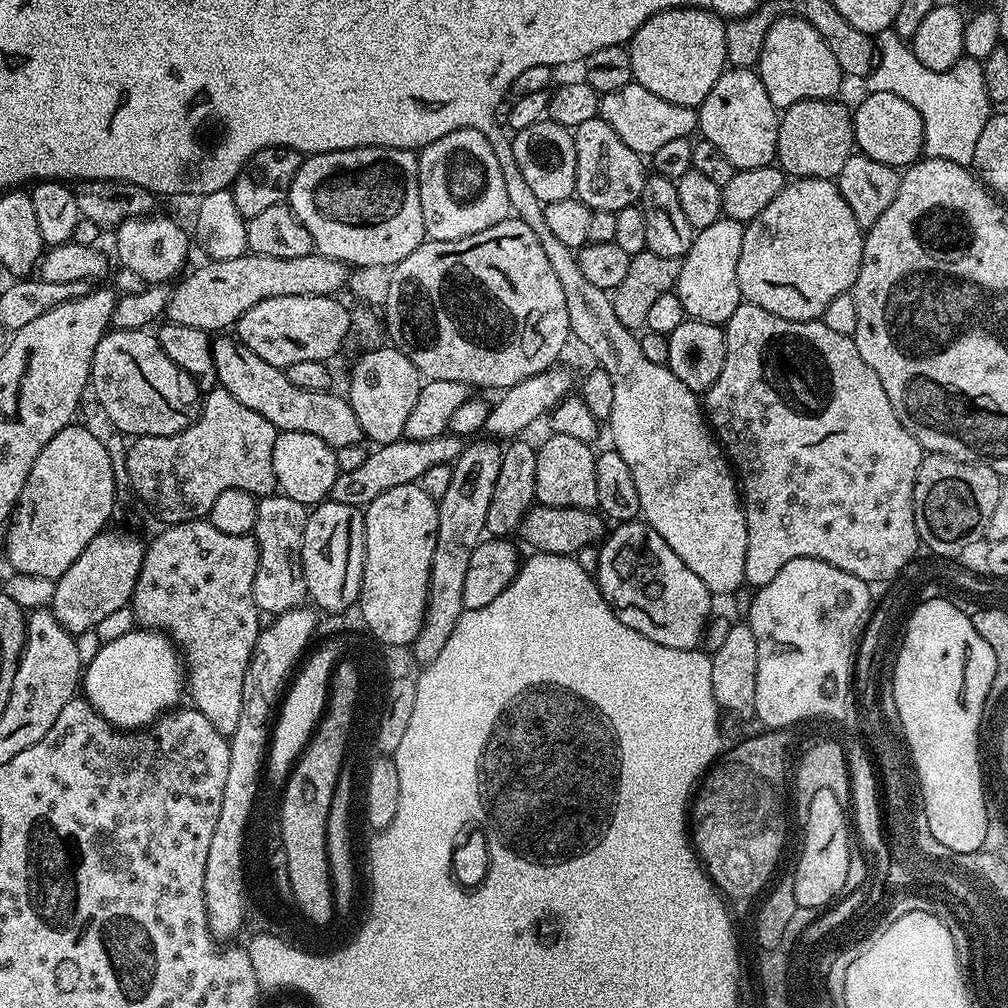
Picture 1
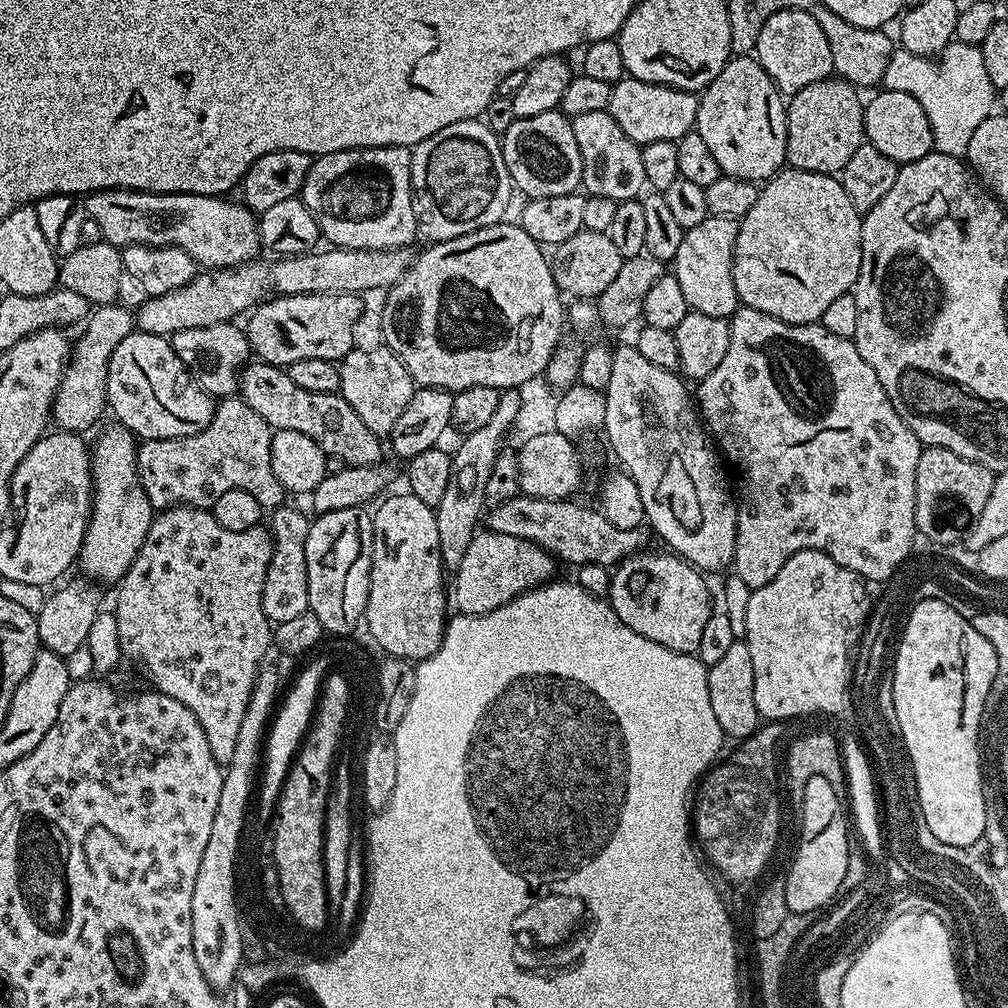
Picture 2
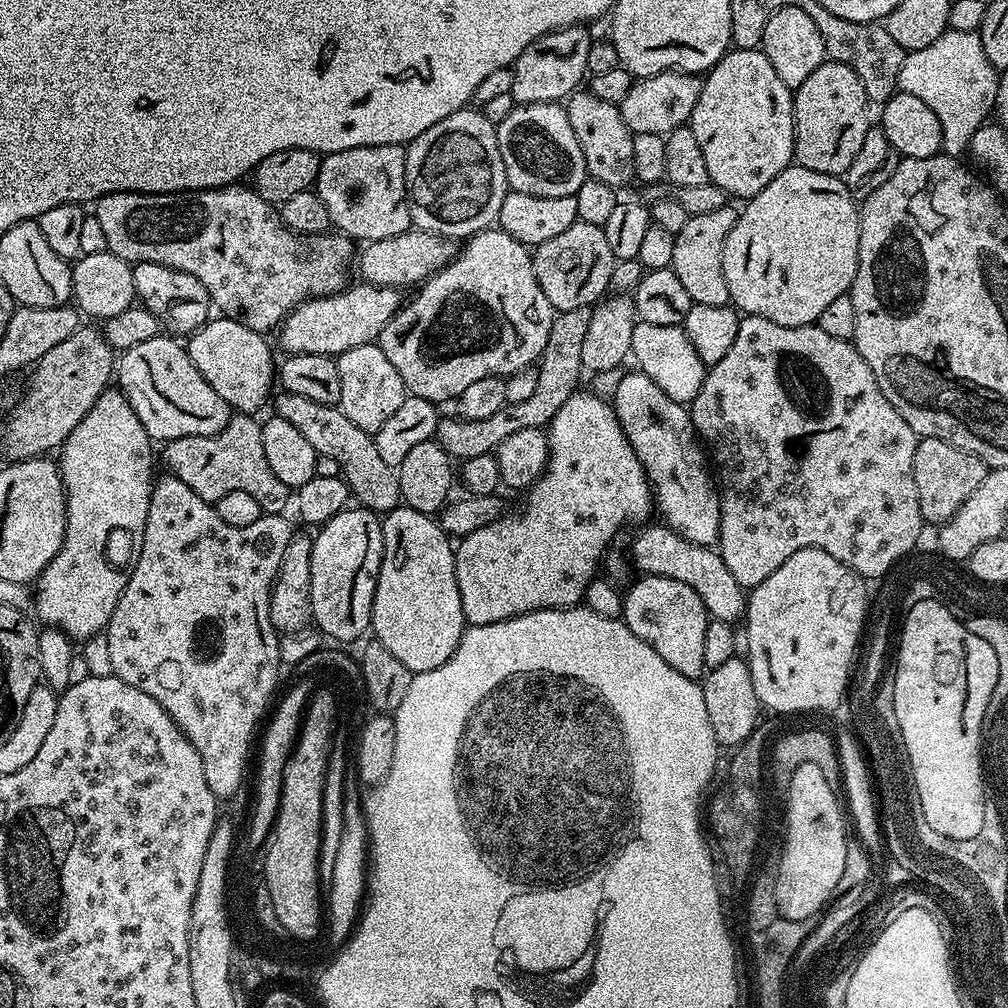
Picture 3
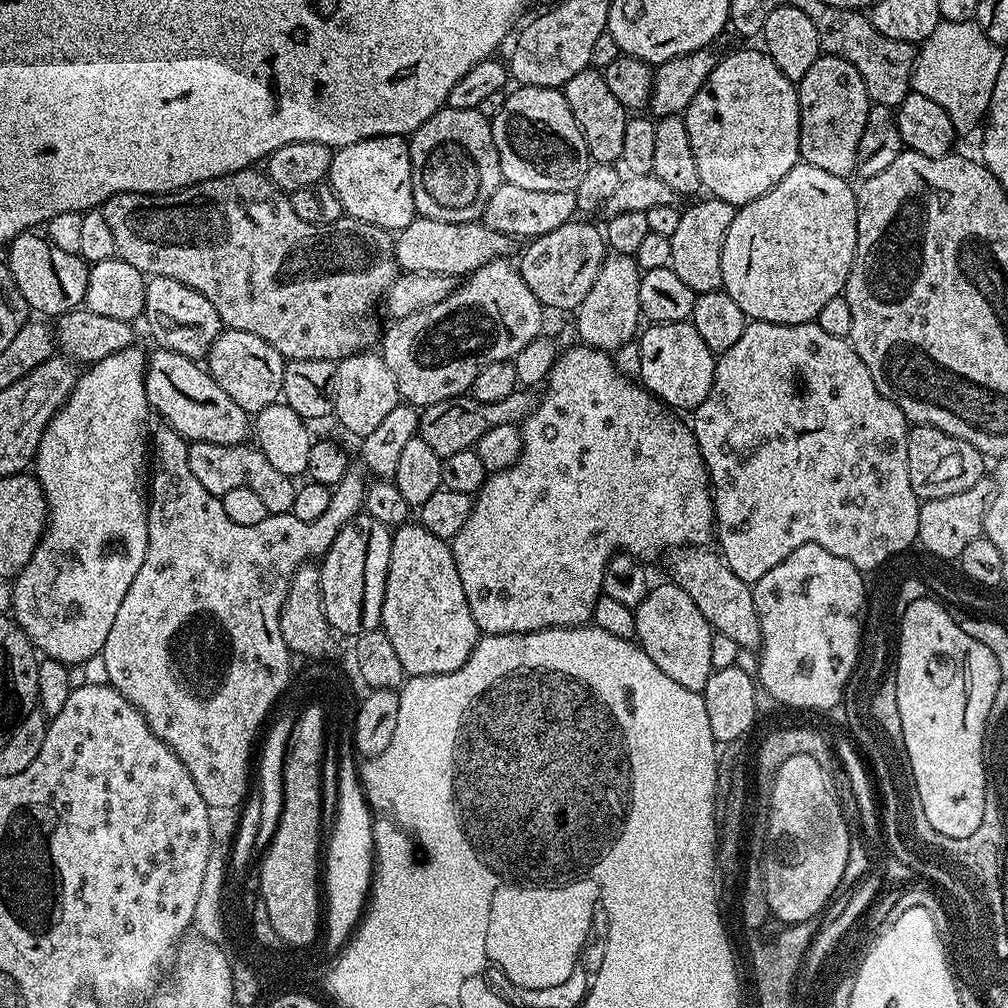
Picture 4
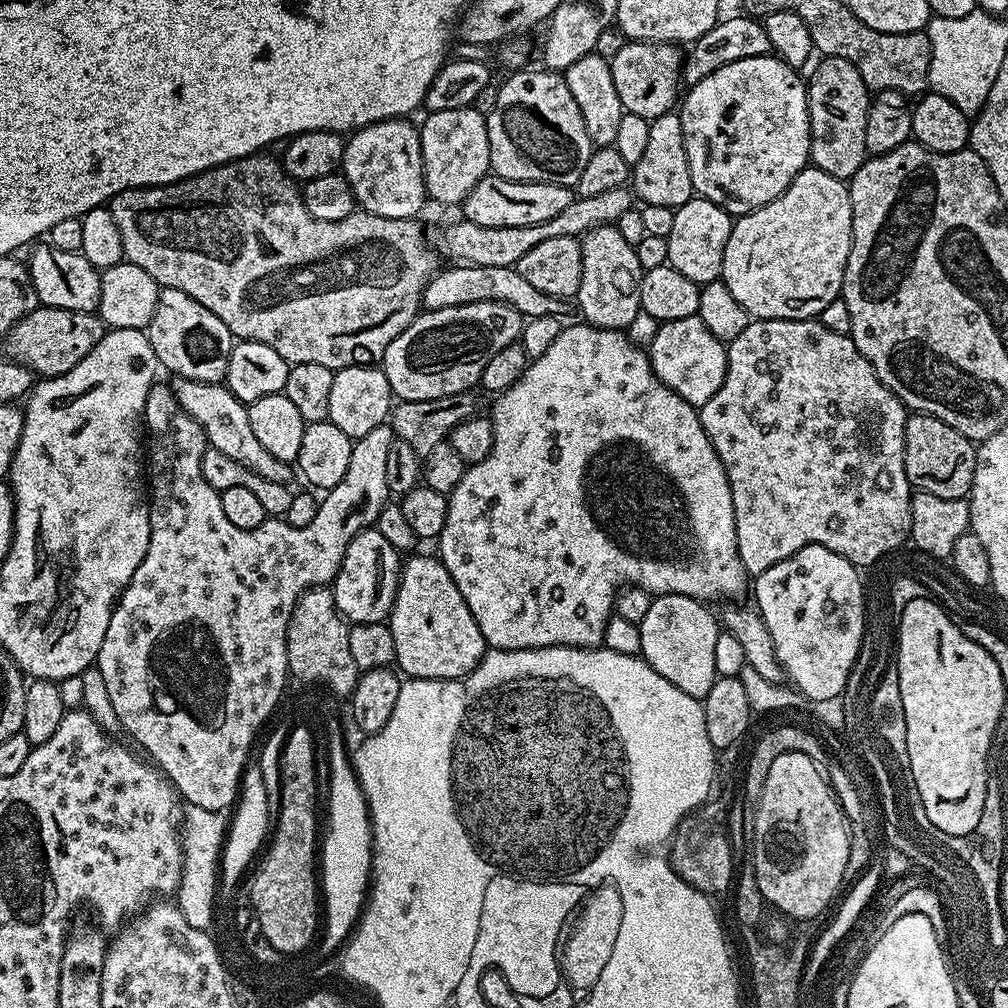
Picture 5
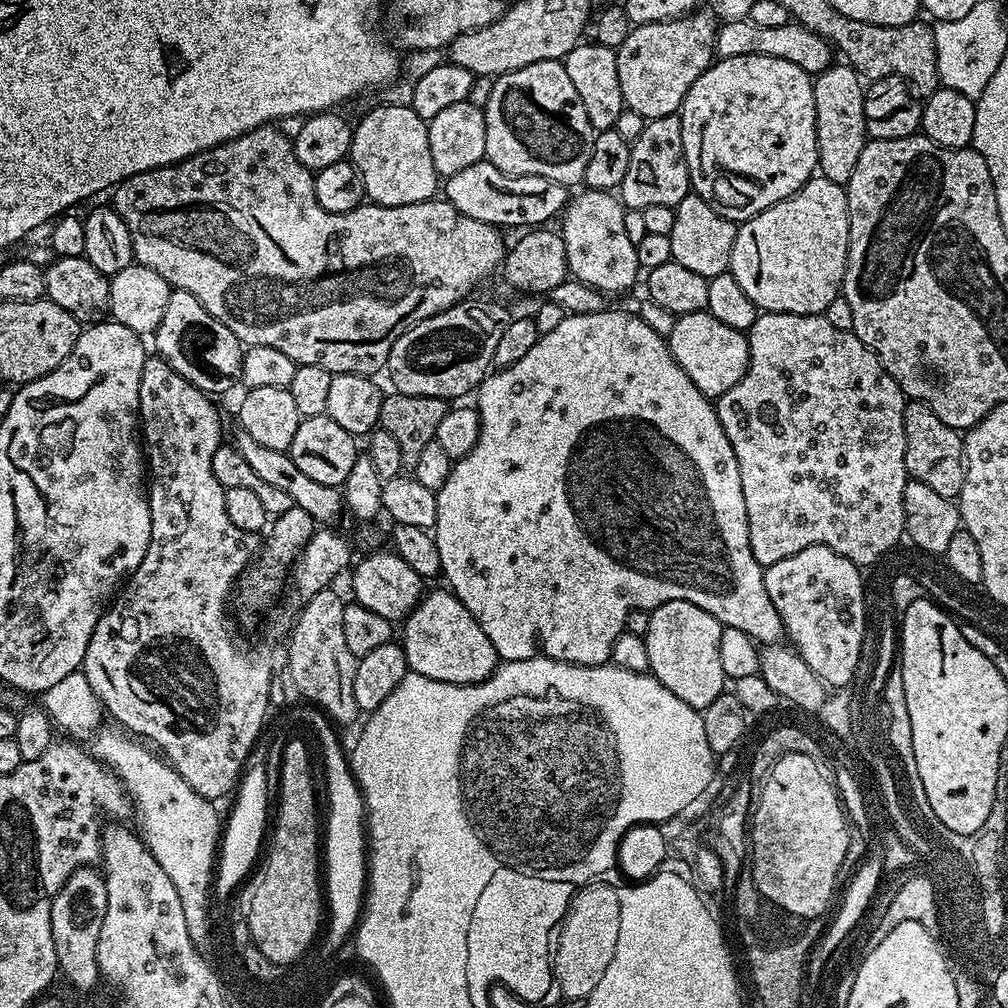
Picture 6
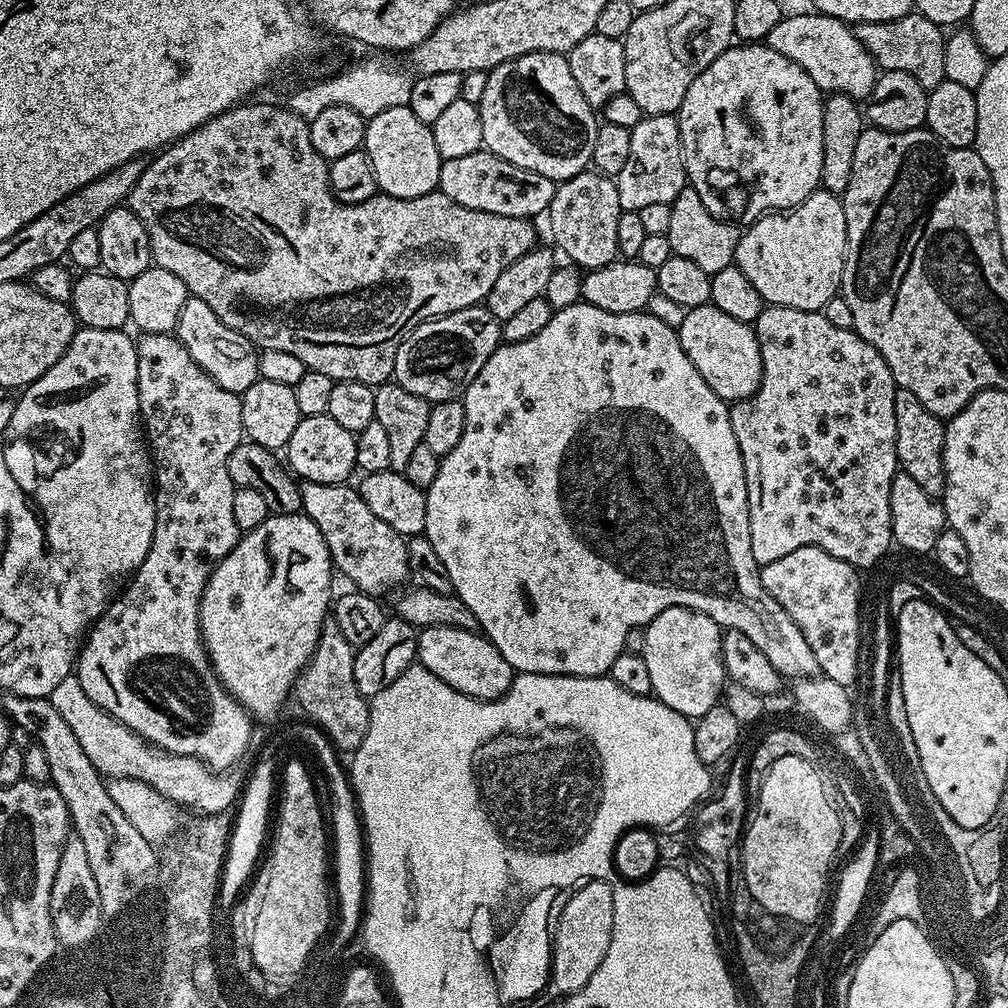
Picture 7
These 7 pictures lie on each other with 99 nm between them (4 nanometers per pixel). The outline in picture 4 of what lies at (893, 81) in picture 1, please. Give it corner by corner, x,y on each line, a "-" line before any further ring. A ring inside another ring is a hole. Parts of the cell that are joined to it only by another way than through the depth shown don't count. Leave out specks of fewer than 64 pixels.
941,22
936,33
923,41
919,49
911,91
930,98
930,102
938,102
938,106
950,114
950,122
954,122
957,133
979,129
985,123
998,74
1006,63
1006,56
1000,52
1003,52
1001,45
990,42
979,24

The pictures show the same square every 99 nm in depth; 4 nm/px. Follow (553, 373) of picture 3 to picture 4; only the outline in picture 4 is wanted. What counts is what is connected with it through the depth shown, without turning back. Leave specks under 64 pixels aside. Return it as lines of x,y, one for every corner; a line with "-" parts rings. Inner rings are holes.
513,394
502,402
480,404
471,395
457,396
454,400
444,400
441,404
429,404
420,412
419,439
425,440
443,460
450,454
473,449
494,426
499,424
519,425
529,411
530,403
521,394

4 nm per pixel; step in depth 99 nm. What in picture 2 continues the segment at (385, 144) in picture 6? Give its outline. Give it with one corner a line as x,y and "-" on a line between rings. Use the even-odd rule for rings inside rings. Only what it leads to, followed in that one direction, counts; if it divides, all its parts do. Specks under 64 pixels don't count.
351,148
317,156
302,189
304,205
314,214
321,237
338,248
402,248
417,239
416,211
412,205
412,154
406,148

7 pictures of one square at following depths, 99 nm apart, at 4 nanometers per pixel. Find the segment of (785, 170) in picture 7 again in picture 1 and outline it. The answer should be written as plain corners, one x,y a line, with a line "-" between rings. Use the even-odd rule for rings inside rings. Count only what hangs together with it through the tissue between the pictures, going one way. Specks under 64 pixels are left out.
729,67
698,106
699,135
714,142
736,170
766,166
775,161
779,125
780,112
766,95
760,73
750,68

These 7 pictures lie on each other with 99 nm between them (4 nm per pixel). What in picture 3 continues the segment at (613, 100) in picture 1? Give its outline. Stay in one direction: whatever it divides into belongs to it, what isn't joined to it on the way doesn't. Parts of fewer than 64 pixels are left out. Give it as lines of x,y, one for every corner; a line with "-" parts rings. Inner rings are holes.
663,72
637,79
618,106
622,122
626,122
634,134
658,134
665,137
691,121
692,111
700,97
701,83
701,77
690,72

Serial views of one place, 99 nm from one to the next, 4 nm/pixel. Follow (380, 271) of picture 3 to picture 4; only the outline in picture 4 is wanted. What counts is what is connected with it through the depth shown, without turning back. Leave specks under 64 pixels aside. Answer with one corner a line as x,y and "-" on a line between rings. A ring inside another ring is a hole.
425,216
412,220
410,226
406,226
394,240
396,262
404,272
442,274
453,278
467,277
492,260
511,257
512,244
513,237
498,230
490,230
482,222
451,224

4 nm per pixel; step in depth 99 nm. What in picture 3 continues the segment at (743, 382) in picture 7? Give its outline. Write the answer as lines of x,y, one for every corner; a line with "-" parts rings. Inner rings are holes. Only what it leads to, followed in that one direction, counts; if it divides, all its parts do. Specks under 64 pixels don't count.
637,322
634,326
630,356
633,361
636,359
635,367
648,375
650,380
676,403
691,405
698,390
702,390
706,365
702,362
702,358
698,358
694,346
690,346
690,338
684,333
681,325
650,326

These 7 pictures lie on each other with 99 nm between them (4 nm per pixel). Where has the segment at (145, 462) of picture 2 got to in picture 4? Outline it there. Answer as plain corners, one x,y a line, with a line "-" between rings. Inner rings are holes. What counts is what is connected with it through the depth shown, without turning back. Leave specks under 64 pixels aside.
198,440
189,443
188,461
194,478
198,478
198,482
202,482
202,486
206,486
206,490
210,490
210,494
222,497
228,490
238,490
239,488
254,490
254,494
258,494
258,498
265,504
269,514
291,513
297,485
294,483
293,477
274,470
274,466
270,466
270,462
266,462
266,458
259,448
247,446
245,443
215,444

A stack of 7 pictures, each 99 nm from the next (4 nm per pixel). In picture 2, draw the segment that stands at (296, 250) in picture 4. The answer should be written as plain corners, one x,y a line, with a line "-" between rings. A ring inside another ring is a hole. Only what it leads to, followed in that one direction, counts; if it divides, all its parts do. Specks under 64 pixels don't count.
107,188
104,192
89,192
83,197
84,215
98,222
103,243
115,244
123,250
129,244
148,244
152,248
184,248
201,269
234,268
261,255
260,226
251,208
236,204
224,196
199,196
185,192
133,192
130,188

